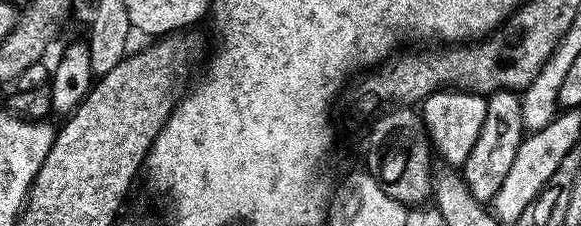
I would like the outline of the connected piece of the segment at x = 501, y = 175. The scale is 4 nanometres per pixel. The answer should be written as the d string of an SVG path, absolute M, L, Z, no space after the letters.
M494 91L492 95L486 96L486 100L485 121L481 121L477 145L473 145L469 157L461 164L463 179L469 185L469 193L473 193L473 197L484 205L490 204L497 189L501 189L510 167L513 166L513 160L517 157L517 149L525 138L523 100L516 92Z

